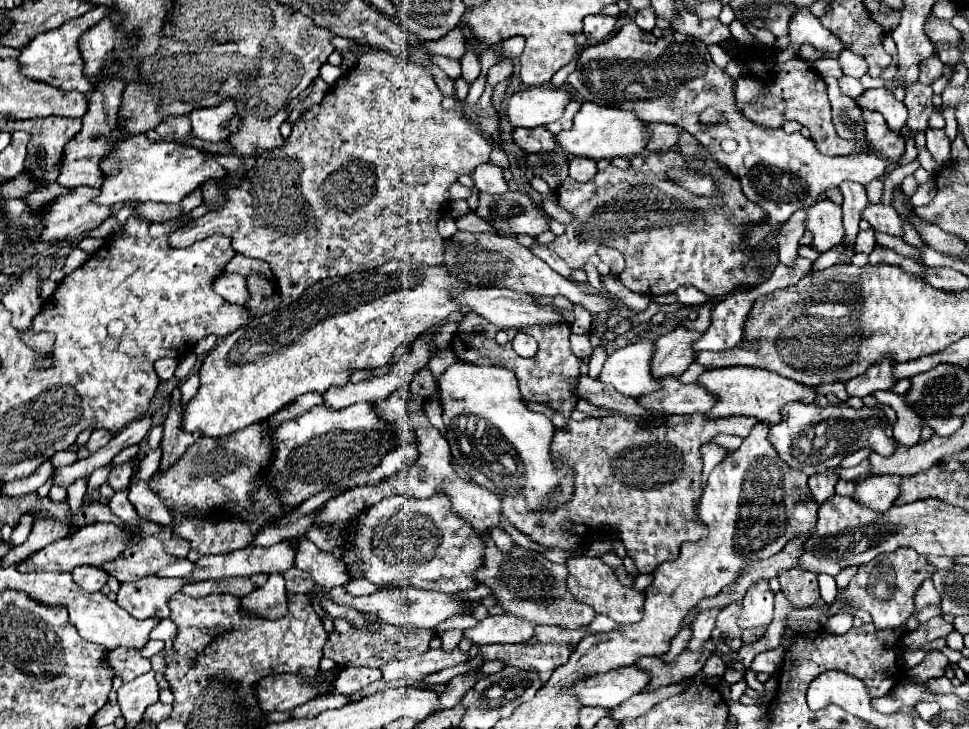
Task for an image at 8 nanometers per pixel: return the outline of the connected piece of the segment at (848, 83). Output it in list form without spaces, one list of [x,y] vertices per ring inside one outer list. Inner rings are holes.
[[[846,75],[840,79],[840,89],[842,89],[842,93],[846,93],[848,97],[854,97],[854,99],[866,91],[856,77],[846,77]]]

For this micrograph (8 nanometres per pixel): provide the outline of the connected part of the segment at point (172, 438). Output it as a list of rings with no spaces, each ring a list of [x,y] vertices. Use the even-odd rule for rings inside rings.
[[[180,387],[172,391],[170,401],[174,403],[174,407],[168,411],[168,417],[164,421],[164,437],[160,443],[162,459],[160,459],[158,473],[168,471],[186,453],[186,449],[198,439],[198,433],[182,433],[182,429],[178,429],[182,421],[182,409],[184,409],[180,405]]]

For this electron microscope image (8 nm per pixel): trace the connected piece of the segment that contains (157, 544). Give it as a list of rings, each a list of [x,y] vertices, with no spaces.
[[[150,537],[150,541],[138,543],[134,549],[130,549],[130,553],[124,553],[118,561],[112,561],[102,569],[116,577],[120,583],[128,583],[150,577],[174,561],[178,561],[178,557],[166,553],[166,547],[160,539]]]

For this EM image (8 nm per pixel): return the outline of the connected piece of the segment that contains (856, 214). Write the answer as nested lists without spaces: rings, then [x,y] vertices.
[[[848,183],[842,185],[842,195],[844,195],[844,203],[842,203],[842,211],[844,211],[844,251],[840,253],[838,261],[840,263],[848,263],[852,261],[852,257],[856,255],[854,251],[854,241],[856,241],[856,235],[858,235],[858,221],[860,221],[860,211],[868,205],[868,197],[866,197],[866,189],[862,189],[862,185],[854,185],[854,183]]]

